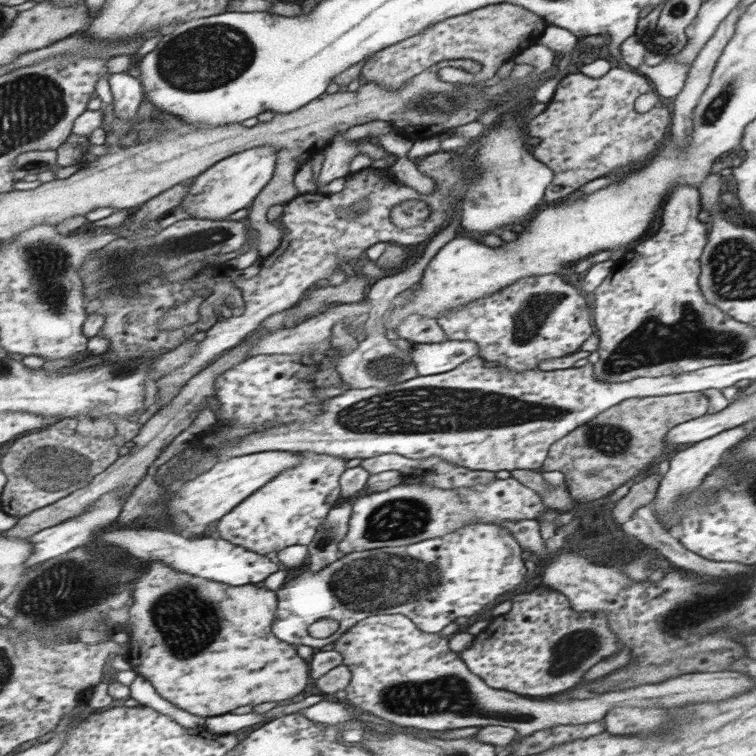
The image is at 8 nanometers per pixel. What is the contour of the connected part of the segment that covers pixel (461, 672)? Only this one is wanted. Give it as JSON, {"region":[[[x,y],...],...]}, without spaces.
{"region":[[[398,614],[373,615],[367,619],[361,619],[355,626],[343,632],[333,642],[334,651],[341,656],[341,662],[349,669],[349,683],[345,685],[346,702],[351,706],[357,706],[359,712],[368,712],[383,720],[389,720],[389,724],[397,727],[421,728],[423,730],[444,731],[454,728],[470,726],[507,726],[517,730],[520,737],[529,736],[532,732],[551,728],[559,725],[587,724],[601,720],[613,708],[631,706],[631,708],[649,708],[649,706],[681,706],[687,702],[709,702],[709,700],[725,700],[729,696],[735,696],[739,692],[745,692],[751,688],[755,678],[747,678],[741,672],[695,672],[695,674],[683,674],[669,678],[665,682],[651,683],[645,681],[642,685],[627,687],[627,689],[611,690],[589,699],[565,699],[555,701],[532,700],[522,697],[514,692],[491,688],[481,680],[481,677],[469,672],[461,660],[461,656],[455,660],[455,654],[447,648],[447,640],[441,638],[438,633],[421,632],[408,617]]]}

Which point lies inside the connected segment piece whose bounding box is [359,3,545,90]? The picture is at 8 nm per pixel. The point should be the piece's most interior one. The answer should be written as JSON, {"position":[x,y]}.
{"position":[491,35]}

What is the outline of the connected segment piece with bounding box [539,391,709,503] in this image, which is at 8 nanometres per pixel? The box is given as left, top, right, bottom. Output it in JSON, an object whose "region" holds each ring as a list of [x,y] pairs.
{"region":[[[701,391],[625,399],[589,420],[587,426],[581,425],[553,443],[539,470],[561,472],[564,482],[567,482],[569,496],[575,503],[603,498],[627,480],[643,479],[649,466],[663,456],[664,438],[668,431],[678,424],[703,416],[707,413],[707,406],[707,397]]]}

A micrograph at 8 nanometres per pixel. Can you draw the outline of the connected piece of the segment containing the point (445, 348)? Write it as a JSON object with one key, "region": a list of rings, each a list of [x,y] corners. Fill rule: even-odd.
{"region":[[[446,340],[438,344],[415,343],[410,357],[418,376],[430,376],[446,373],[478,353],[478,345],[473,342]]]}

